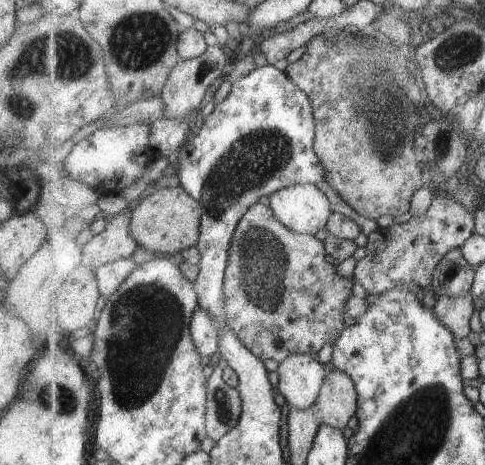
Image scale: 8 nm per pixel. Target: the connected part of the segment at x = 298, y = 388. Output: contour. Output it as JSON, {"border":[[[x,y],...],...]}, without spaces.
{"border":[[[294,354],[280,363],[278,388],[291,407],[305,410],[318,402],[325,381],[327,368],[313,355]]]}

